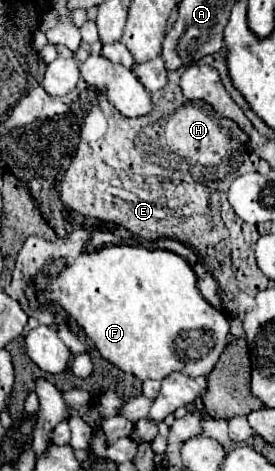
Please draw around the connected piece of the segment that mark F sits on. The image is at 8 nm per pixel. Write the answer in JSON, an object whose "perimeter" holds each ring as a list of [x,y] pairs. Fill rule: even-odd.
{"perimeter":[[[105,246],[101,250],[95,252],[83,252],[75,258],[73,264],[67,264],[57,276],[49,276],[47,288],[35,292],[35,298],[39,304],[59,304],[65,308],[65,312],[83,328],[83,332],[93,340],[95,348],[99,350],[99,354],[109,360],[111,364],[115,364],[119,370],[133,374],[139,380],[147,380],[147,378],[165,378],[171,372],[183,372],[187,376],[207,376],[219,354],[223,352],[223,348],[227,346],[227,336],[229,336],[229,320],[225,318],[223,312],[219,312],[217,308],[213,308],[199,292],[197,288],[197,276],[193,272],[193,268],[177,254],[167,252],[167,250],[147,250],[147,248],[139,248],[139,246]]]}

